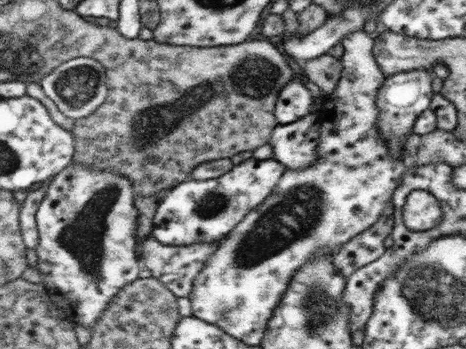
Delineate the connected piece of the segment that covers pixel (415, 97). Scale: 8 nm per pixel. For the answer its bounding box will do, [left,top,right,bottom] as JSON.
[375,69,434,141]

